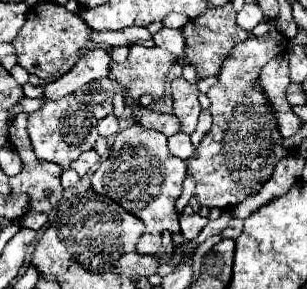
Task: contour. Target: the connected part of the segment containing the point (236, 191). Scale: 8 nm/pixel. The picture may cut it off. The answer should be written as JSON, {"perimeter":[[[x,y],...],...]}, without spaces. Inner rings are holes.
{"perimeter":[[[271,31],[263,37],[251,37],[243,45],[235,47],[235,57],[229,57],[223,63],[223,69],[217,77],[217,83],[209,89],[207,97],[211,101],[211,115],[213,115],[213,125],[205,133],[205,137],[199,143],[199,157],[187,161],[189,173],[193,173],[197,181],[197,199],[201,205],[207,207],[219,207],[219,209],[233,209],[237,207],[243,199],[249,195],[255,195],[271,177],[275,165],[287,157],[289,153],[283,149],[283,137],[279,137],[275,117],[271,113],[271,107],[267,107],[267,101],[263,99],[261,89],[257,87],[257,75],[259,69],[275,59],[279,53],[285,53],[287,49],[287,39],[279,31]]]}

